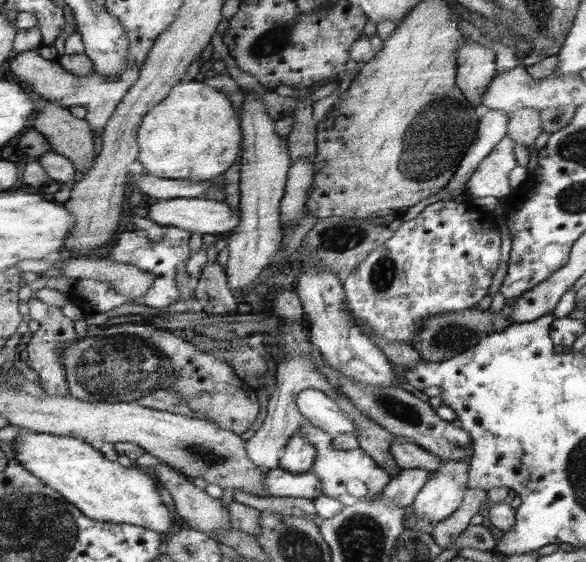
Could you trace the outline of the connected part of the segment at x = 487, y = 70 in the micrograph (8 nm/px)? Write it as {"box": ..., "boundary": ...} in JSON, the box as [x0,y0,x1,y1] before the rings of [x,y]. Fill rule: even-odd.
{"box":[457,40,497,110],"boundary":[[[474,40],[464,42],[457,53],[457,86],[472,108],[481,110],[484,92],[497,76],[497,55]]]}

